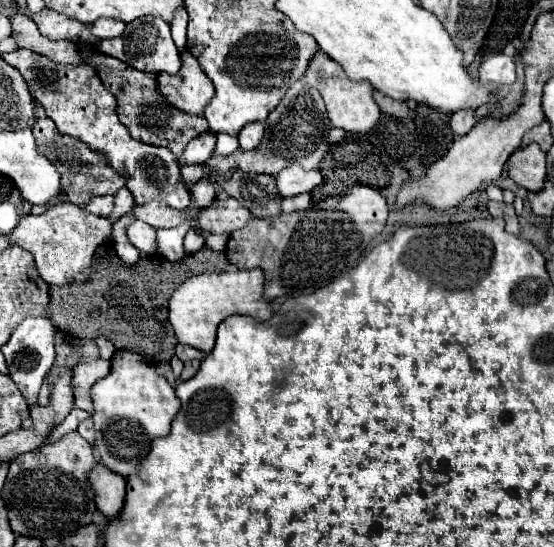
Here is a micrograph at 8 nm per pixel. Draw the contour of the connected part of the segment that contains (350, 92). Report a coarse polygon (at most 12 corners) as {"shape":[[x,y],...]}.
{"shape":[[322,50],[304,76],[332,126],[366,134],[380,118],[370,82],[352,82]]}

